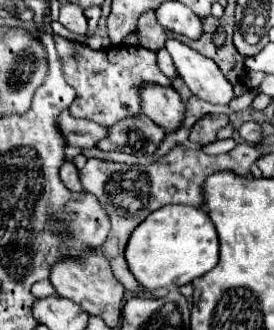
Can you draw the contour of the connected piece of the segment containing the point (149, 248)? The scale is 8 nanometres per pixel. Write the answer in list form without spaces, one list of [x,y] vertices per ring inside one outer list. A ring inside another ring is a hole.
[[[171,204],[171,206],[163,206],[157,212],[149,214],[145,218],[145,222],[139,226],[139,230],[135,230],[131,234],[125,258],[127,258],[127,264],[129,264],[131,272],[135,274],[135,278],[147,290],[165,288],[165,286],[171,286],[171,284],[183,286],[183,284],[189,284],[195,278],[199,278],[203,272],[213,270],[213,266],[219,262],[219,240],[217,240],[215,226],[213,226],[213,222],[211,222],[211,218],[205,210],[195,208],[195,206]]]

